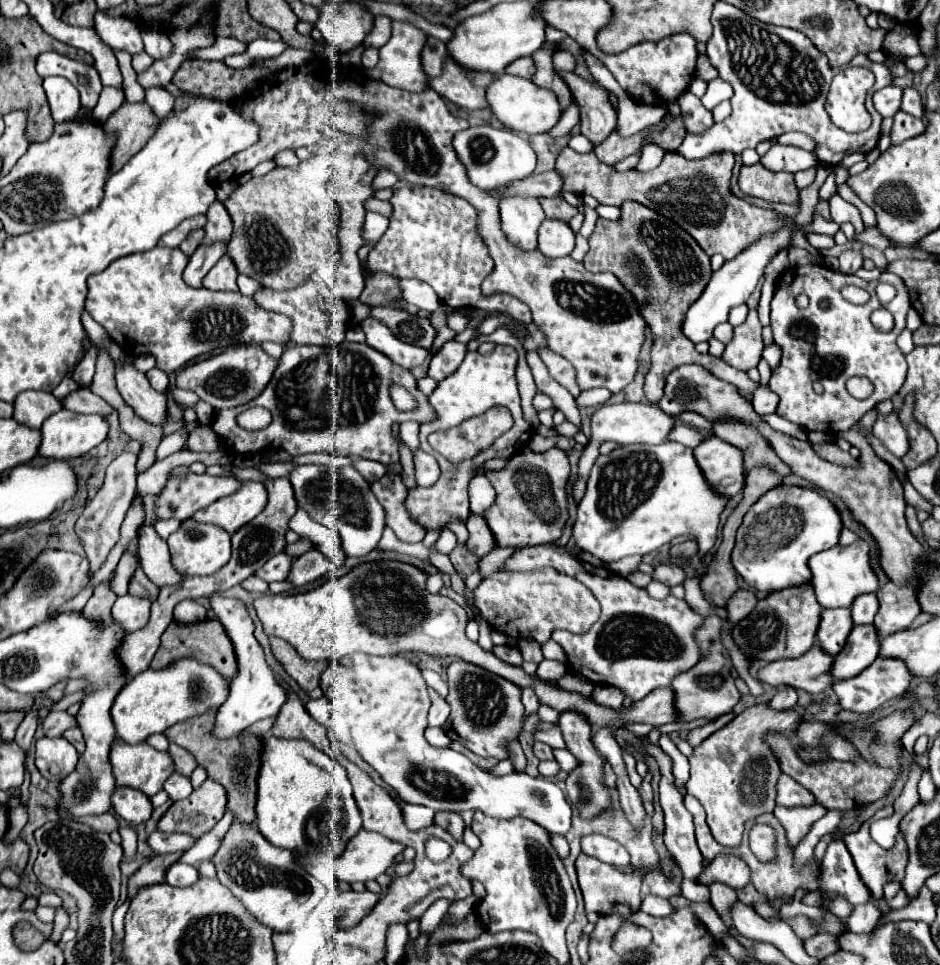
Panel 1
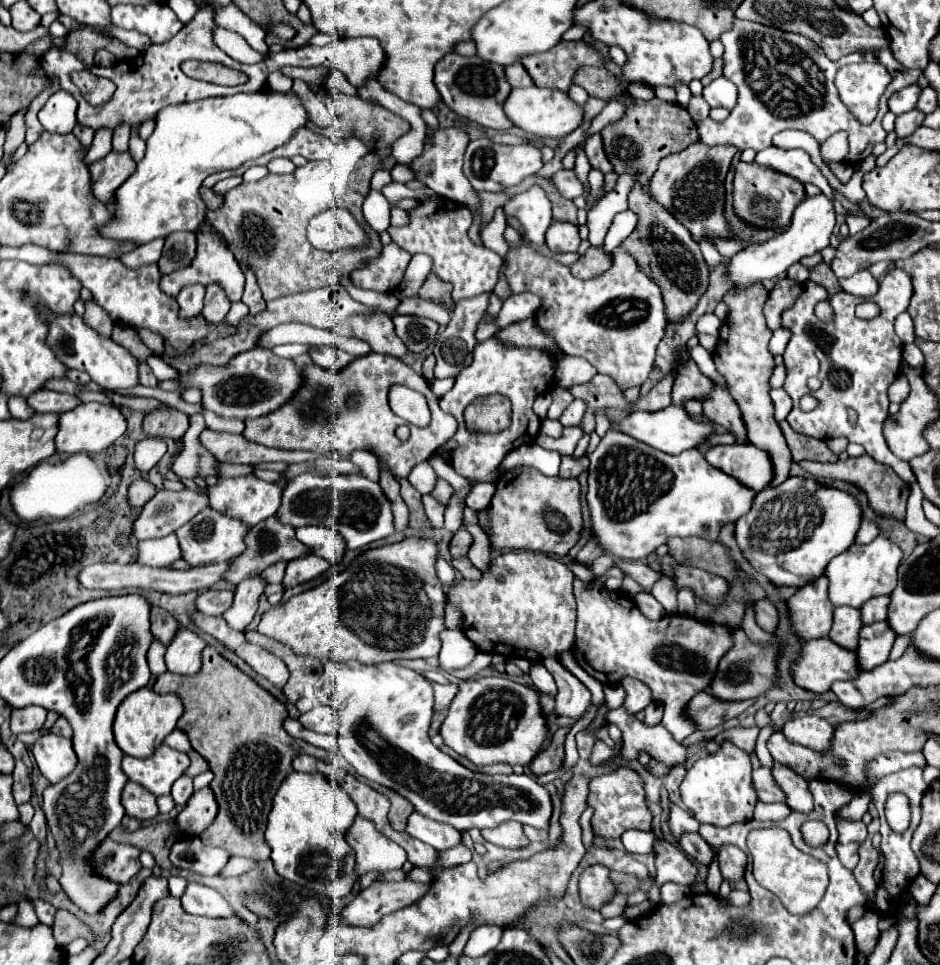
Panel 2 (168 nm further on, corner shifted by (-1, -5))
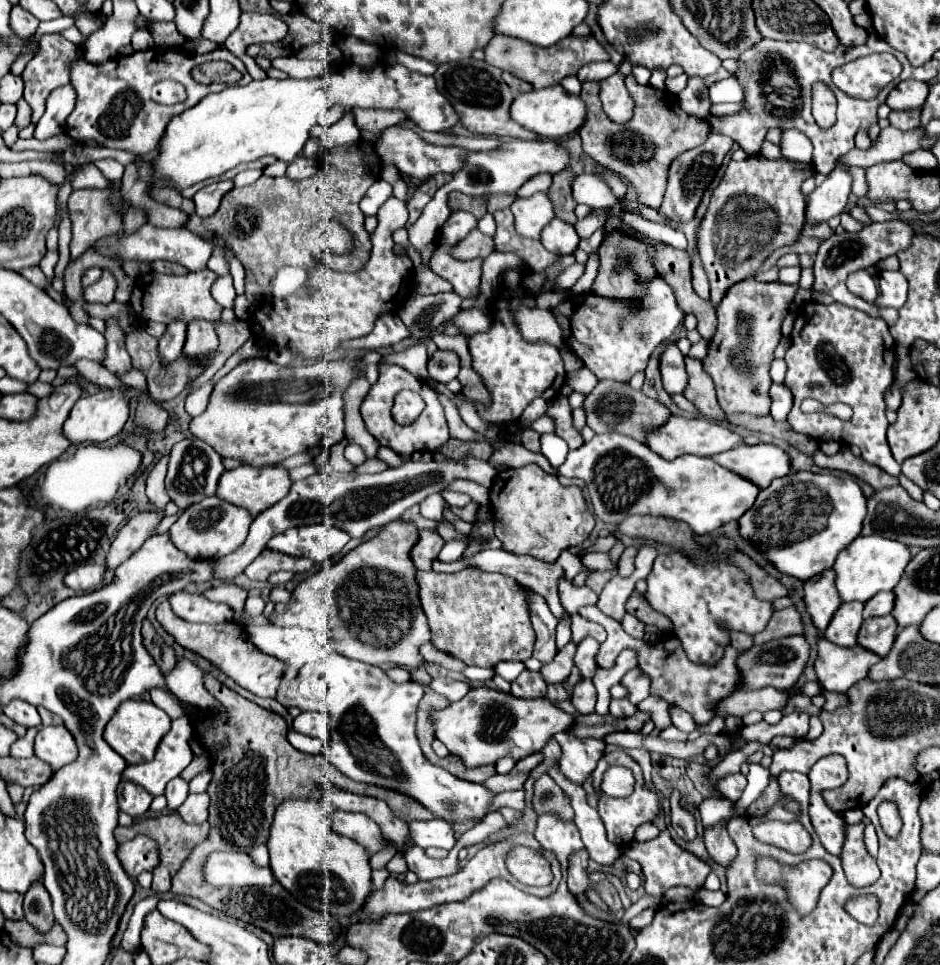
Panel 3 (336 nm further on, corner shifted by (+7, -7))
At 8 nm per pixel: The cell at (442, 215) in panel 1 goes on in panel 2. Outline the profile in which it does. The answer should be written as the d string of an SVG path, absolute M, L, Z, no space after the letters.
M431 196L431 198L419 200L419 206L409 210L407 214L409 214L409 224L407 226L403 226L403 228L389 228L389 234L391 234L393 242L397 246L401 246L409 254L427 254L427 256L431 256L431 260L433 260L431 272L435 276L439 276L443 282L453 284L453 300L455 302L461 302L465 298L475 298L477 294L487 294L487 292L491 292L495 288L503 258L499 254L495 254L493 250L485 248L485 246L475 246L469 240L467 228L471 224L471 212L465 206L459 206L459 204L449 202L449 200L443 200L439 196Z

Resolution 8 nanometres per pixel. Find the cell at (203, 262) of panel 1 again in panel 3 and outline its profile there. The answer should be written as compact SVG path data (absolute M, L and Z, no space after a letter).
M171 322L167 326L167 332L159 338L159 356L161 356L161 364L171 364L173 360L177 360L177 356L181 356L183 344L185 344L185 324L183 322Z

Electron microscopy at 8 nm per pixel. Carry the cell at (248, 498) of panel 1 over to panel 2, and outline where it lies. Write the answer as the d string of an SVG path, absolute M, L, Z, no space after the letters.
M239 476L239 478L223 478L217 486L211 486L209 500L213 510L229 514L229 518L241 518L241 522L245 522L247 526L255 526L279 510L281 492L283 490L277 484L259 480L255 476Z

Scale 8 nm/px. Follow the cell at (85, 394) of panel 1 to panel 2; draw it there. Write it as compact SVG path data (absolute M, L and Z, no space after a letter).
M37 390L35 394L31 394L27 398L29 406L39 412L39 414L63 414L67 410L73 410L81 404L81 400L77 396L71 394L61 394L61 392L53 392L53 390Z

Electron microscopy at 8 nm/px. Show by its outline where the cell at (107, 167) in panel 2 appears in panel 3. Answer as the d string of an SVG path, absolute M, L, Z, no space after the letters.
M73 190L67 200L73 238L69 244L71 260L79 258L101 238L117 234L123 226L121 212L107 202L109 190Z

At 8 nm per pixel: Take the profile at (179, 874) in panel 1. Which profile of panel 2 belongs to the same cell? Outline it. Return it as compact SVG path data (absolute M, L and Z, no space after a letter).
M189 882L183 896L181 904L189 914L199 914L199 916L233 916L235 912L227 904L227 900L213 888L203 886L199 882Z

